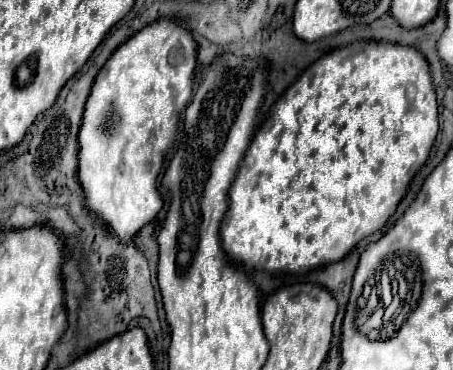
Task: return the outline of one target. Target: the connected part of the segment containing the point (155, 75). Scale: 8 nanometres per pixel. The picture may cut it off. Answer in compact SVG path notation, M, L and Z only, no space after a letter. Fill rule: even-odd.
M160 18L126 40L96 76L78 132L78 180L84 188L84 202L90 214L112 228L120 240L132 240L164 204L158 190L158 174L176 140L180 112L192 98L194 68L196 42L190 32L178 22Z

